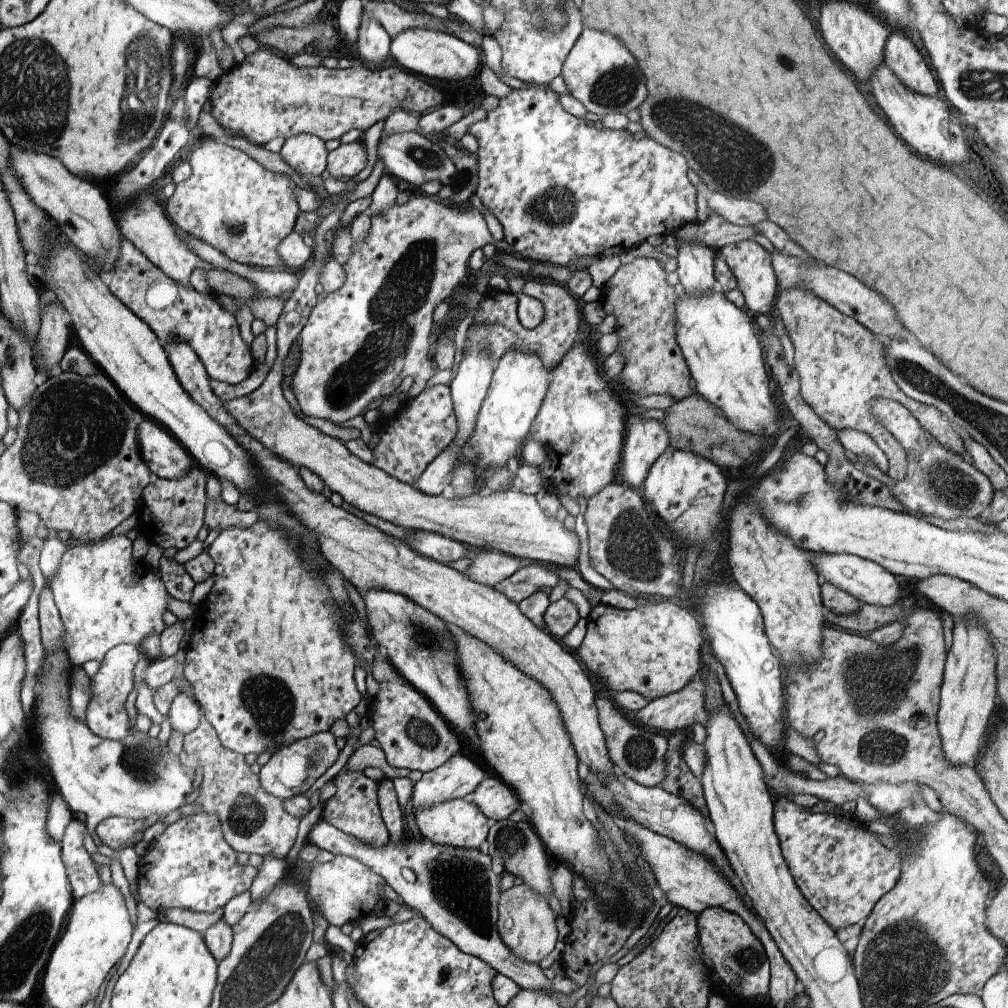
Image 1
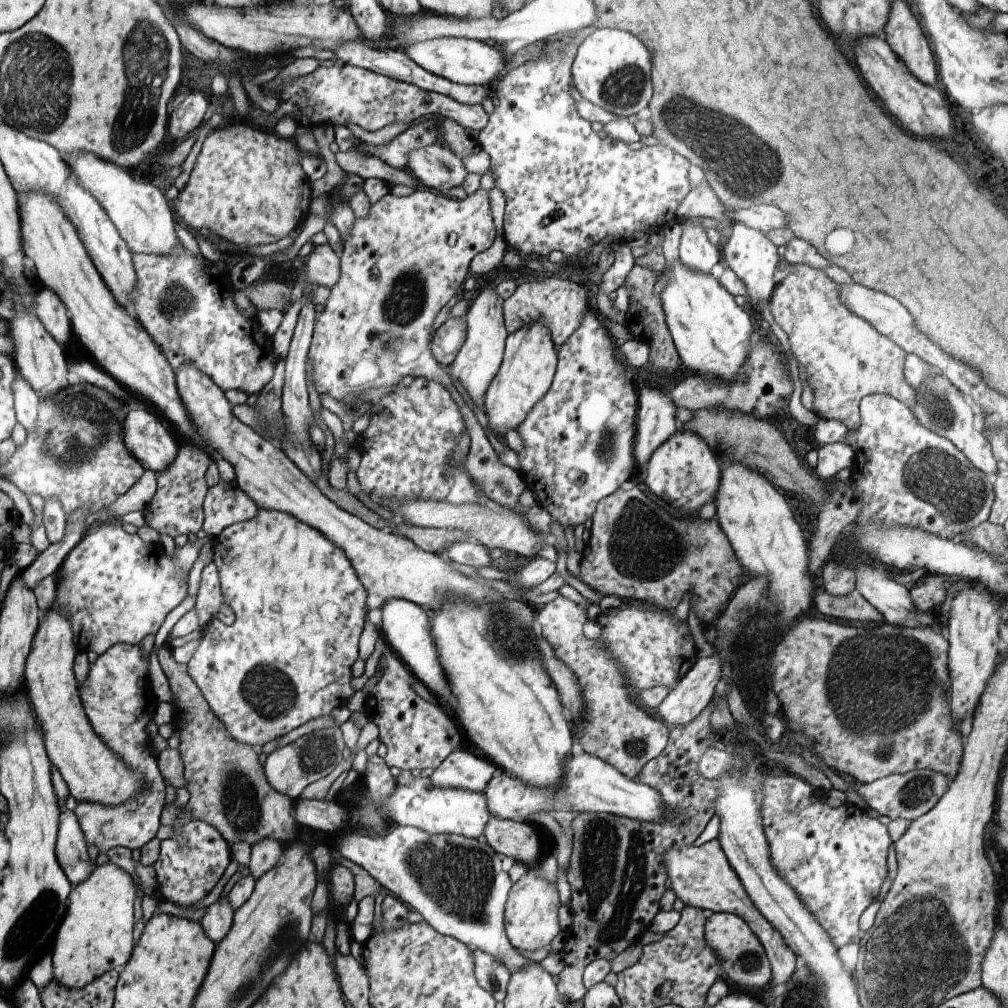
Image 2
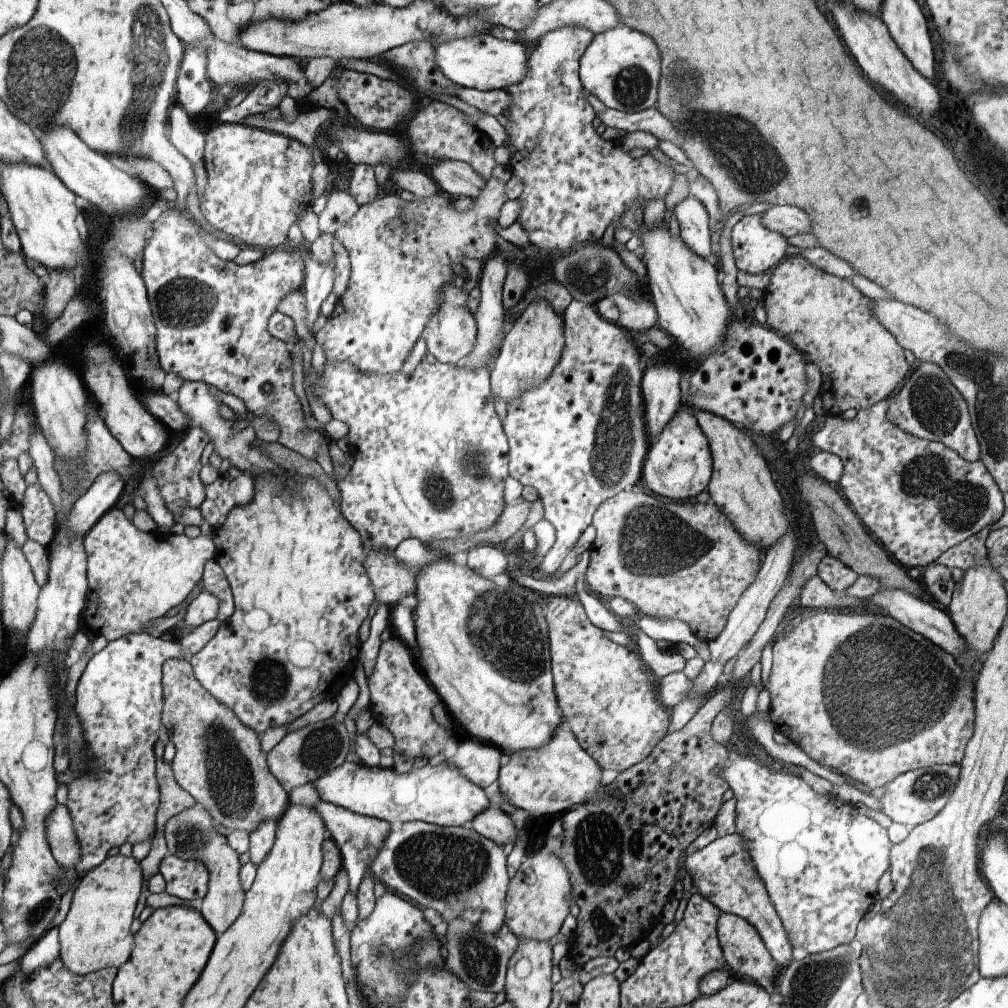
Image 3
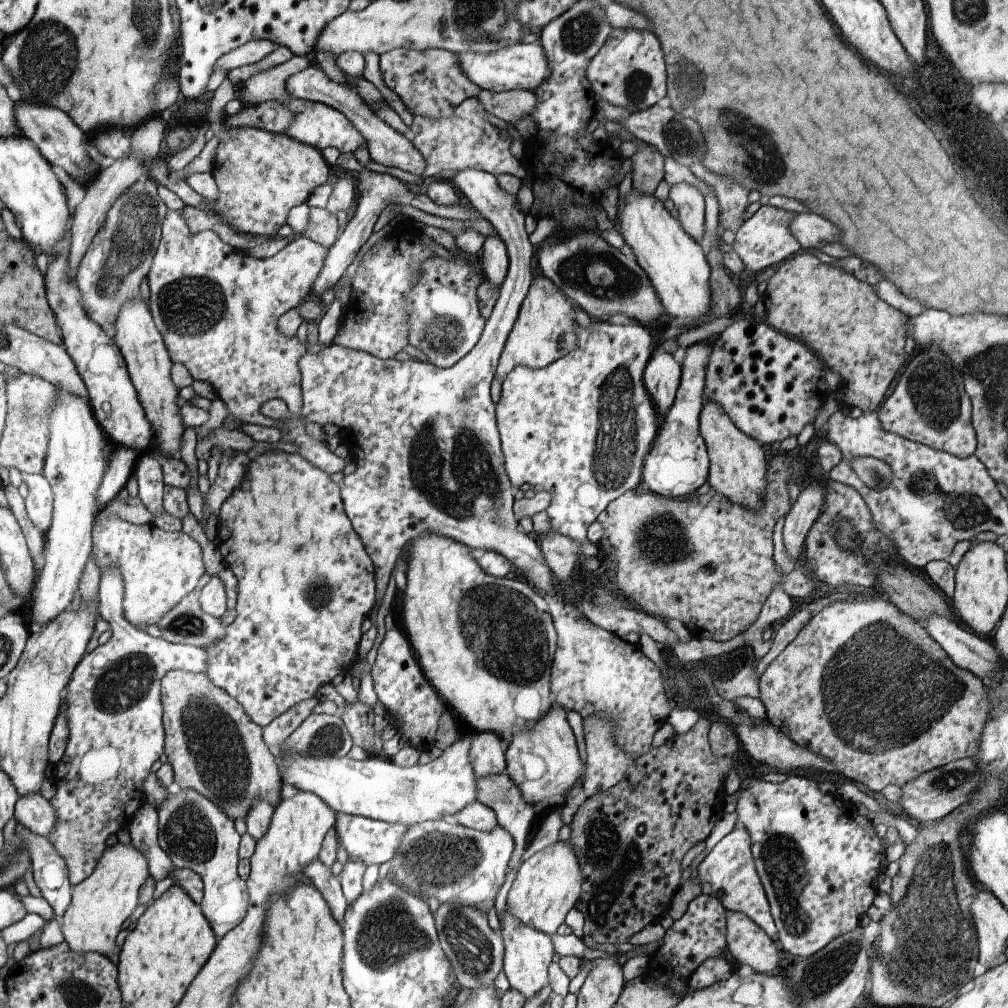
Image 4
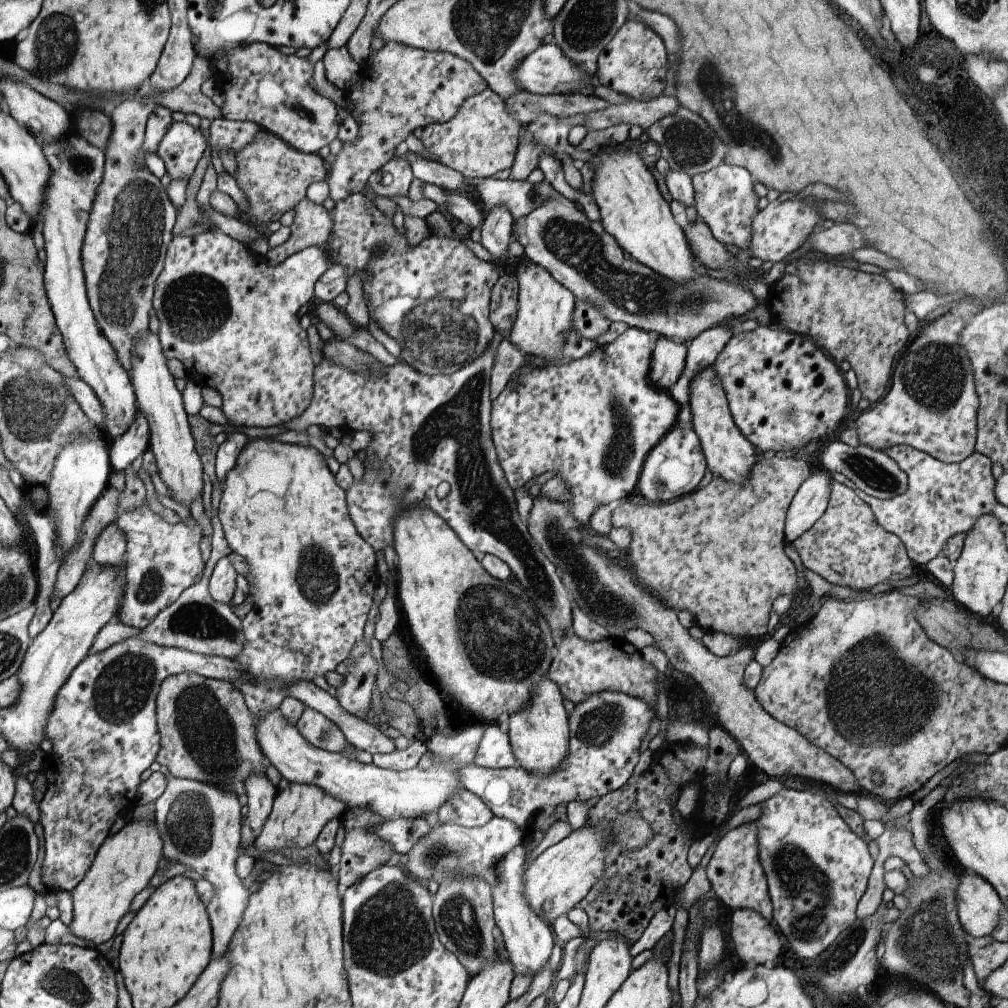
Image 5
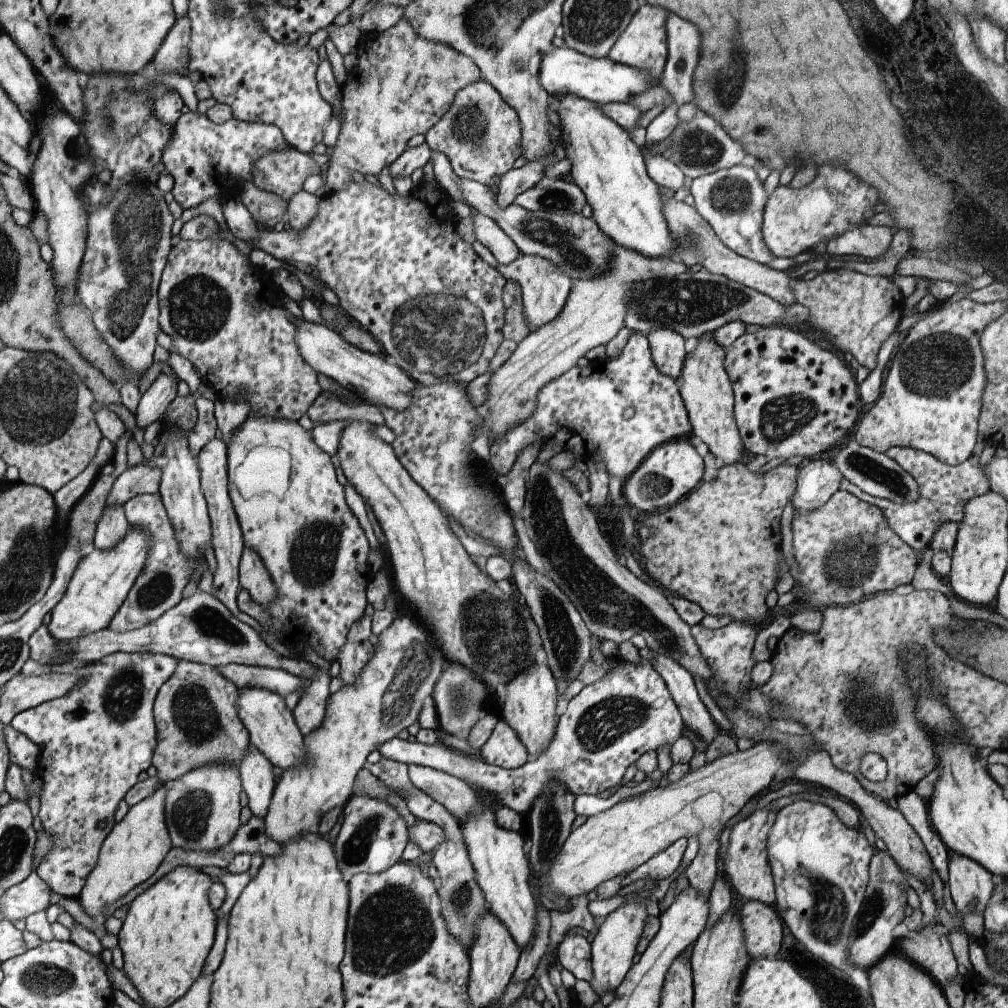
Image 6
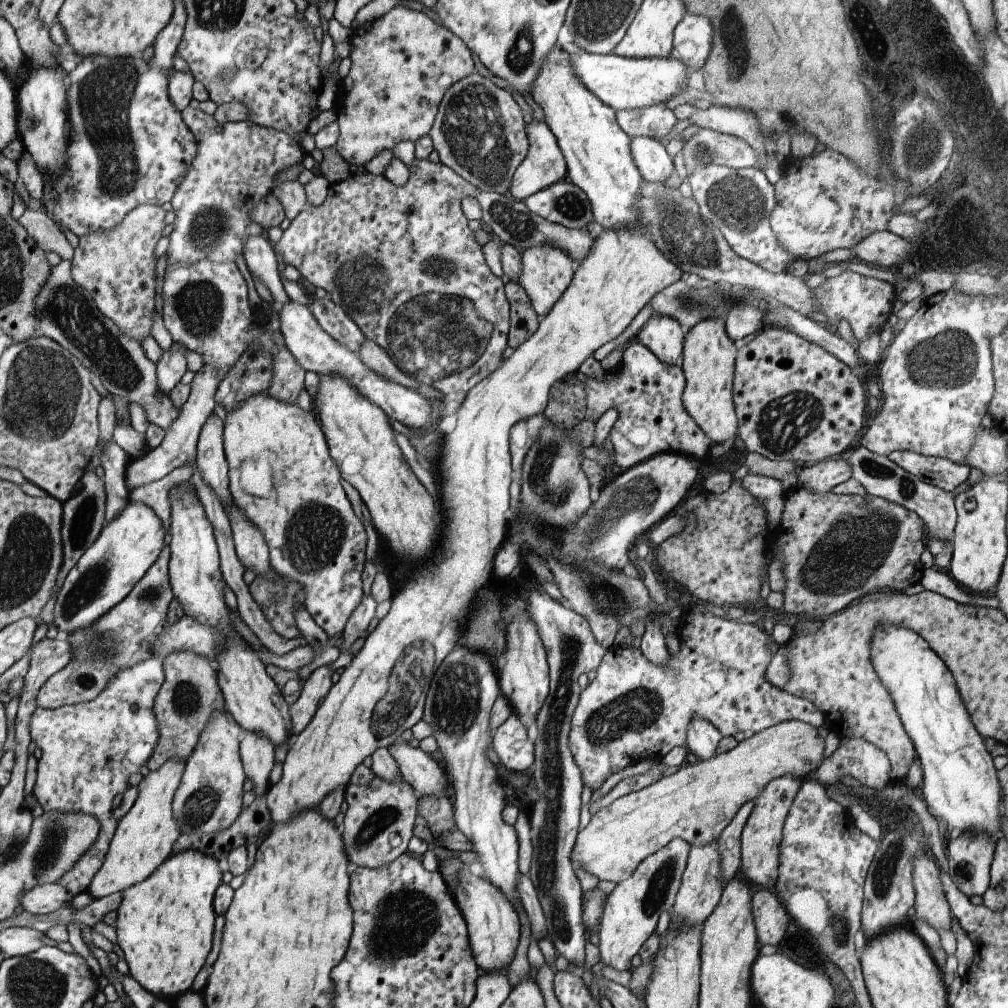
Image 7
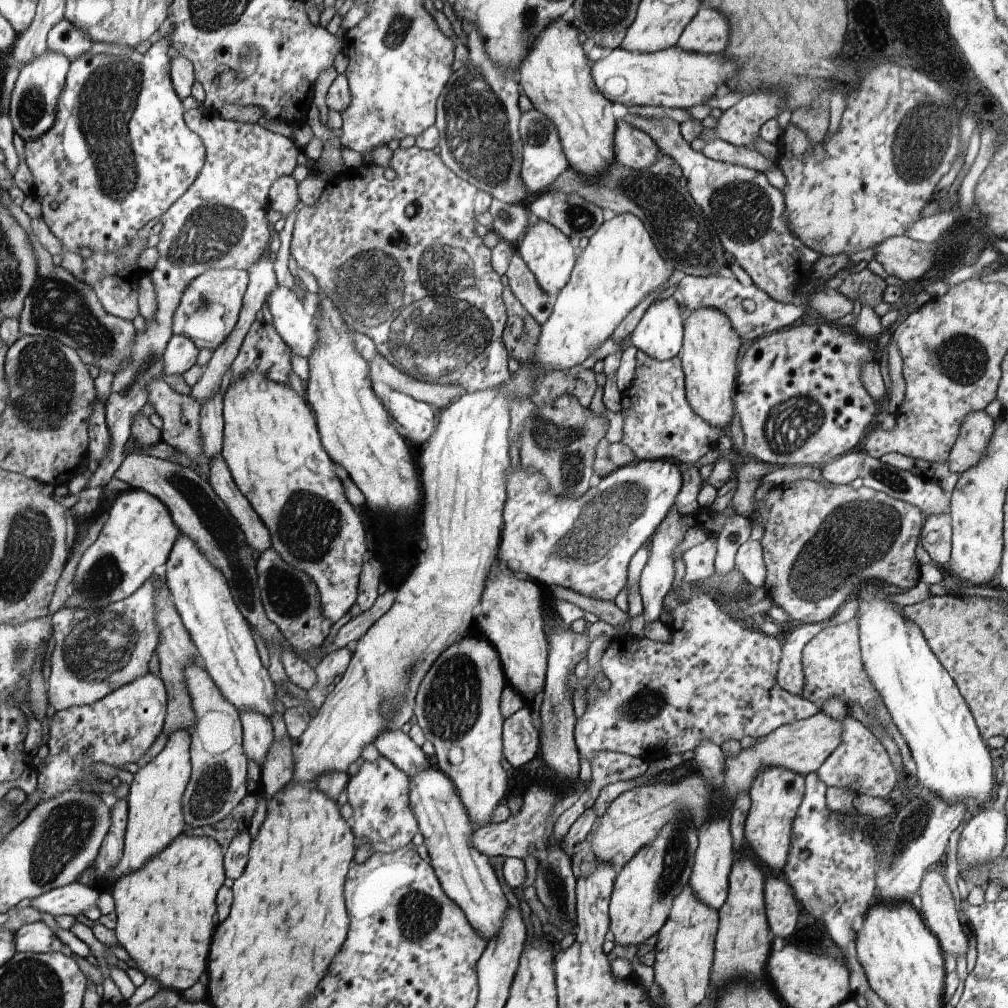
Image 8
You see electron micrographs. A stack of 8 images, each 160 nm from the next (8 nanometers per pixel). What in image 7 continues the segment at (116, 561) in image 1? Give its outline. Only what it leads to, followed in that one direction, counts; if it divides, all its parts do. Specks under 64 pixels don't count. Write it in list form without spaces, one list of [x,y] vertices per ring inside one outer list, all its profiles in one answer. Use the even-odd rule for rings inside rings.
[[[186,463],[160,480],[136,487],[128,496],[130,501],[147,504],[155,510],[167,530],[167,542],[170,542],[169,524],[172,519],[170,492],[185,480],[190,480],[192,475],[193,465]],[[167,544],[157,562],[149,568],[148,574],[130,591],[126,599],[94,623],[63,635],[73,648],[72,658],[40,688],[36,697],[38,707],[57,709],[94,700],[117,672],[152,657],[153,643],[162,632],[168,604],[174,598],[169,577],[169,558],[170,549]]]

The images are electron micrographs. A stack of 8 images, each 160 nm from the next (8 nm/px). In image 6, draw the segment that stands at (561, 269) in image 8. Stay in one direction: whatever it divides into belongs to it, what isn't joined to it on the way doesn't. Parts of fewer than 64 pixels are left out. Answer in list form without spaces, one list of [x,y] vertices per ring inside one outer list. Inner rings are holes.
[[[520,255],[514,262],[498,265],[497,269],[509,281],[513,280],[521,286],[523,296],[523,311],[530,330],[554,320],[554,317],[566,304],[573,281],[571,276],[562,272],[551,260],[536,255]]]

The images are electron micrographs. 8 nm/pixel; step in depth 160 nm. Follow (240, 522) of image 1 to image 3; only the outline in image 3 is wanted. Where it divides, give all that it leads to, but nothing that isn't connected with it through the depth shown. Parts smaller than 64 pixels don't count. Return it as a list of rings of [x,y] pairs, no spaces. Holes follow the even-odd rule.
[[[234,466],[220,472],[216,481],[205,486],[205,499],[199,506],[203,518],[213,529],[222,526],[232,508],[250,502],[254,483],[255,477],[252,473]]]

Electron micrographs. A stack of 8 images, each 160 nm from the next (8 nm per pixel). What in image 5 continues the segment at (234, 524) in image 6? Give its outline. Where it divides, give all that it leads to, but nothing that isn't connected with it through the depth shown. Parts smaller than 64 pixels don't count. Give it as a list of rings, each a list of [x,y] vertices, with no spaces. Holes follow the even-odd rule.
[[[229,555],[223,556],[214,566],[209,591],[215,601],[230,604],[236,590],[237,570]]]

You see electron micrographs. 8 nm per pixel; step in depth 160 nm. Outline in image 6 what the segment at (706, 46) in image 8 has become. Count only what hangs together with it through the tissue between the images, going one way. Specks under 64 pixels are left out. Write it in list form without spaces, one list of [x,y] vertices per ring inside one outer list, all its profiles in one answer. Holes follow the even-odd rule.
[[[676,14],[668,16],[666,30],[667,61],[660,84],[677,105],[695,102],[693,74],[700,56],[700,32],[692,22],[682,20]]]

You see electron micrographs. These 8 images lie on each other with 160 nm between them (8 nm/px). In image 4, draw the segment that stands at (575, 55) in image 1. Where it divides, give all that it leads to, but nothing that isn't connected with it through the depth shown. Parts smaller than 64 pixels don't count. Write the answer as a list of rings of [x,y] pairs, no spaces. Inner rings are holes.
[[[615,28],[590,61],[586,74],[595,94],[611,105],[643,111],[667,96],[667,74],[658,38],[648,30]]]

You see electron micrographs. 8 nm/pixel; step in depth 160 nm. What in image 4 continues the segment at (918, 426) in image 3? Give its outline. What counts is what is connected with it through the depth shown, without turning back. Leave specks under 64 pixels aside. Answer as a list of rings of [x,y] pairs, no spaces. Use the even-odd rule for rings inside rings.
[[[930,345],[908,357],[894,386],[876,411],[885,431],[966,458],[975,454],[978,444],[971,410],[971,400],[959,370],[938,345]]]

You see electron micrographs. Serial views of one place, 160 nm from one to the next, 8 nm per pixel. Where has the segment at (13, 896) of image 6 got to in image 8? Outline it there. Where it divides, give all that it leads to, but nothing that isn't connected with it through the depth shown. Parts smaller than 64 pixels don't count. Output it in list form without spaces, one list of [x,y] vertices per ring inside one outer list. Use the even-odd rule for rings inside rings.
[[[72,882],[32,899],[31,904],[40,912],[46,912],[54,917],[85,915],[88,920],[95,921],[101,917],[101,912],[96,906],[100,894],[101,888],[98,886],[86,887],[78,882]]]

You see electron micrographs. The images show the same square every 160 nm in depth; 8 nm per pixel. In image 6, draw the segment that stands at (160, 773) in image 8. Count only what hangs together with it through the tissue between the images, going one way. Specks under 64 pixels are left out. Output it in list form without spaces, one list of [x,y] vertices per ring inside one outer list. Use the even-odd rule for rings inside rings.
[[[163,782],[150,795],[129,808],[116,827],[110,831],[101,850],[97,866],[90,874],[77,901],[94,922],[105,924],[104,908],[146,882],[158,870],[173,847],[165,812],[167,791]]]

